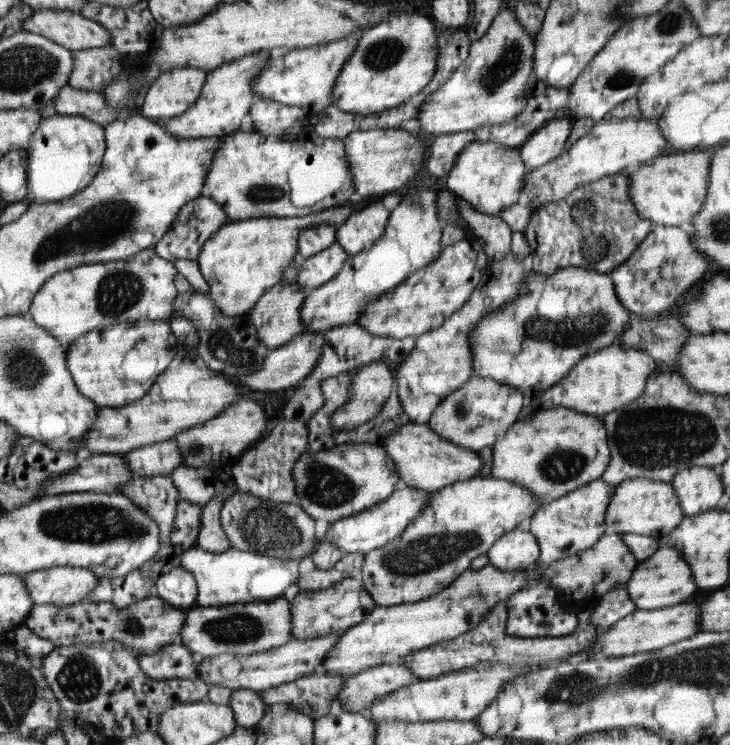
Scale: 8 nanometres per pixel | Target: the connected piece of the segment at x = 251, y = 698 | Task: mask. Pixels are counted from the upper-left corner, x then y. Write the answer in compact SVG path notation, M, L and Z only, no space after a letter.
M250 689L232 690L226 703L234 712L234 720L238 728L257 727L265 714L264 701L259 691Z

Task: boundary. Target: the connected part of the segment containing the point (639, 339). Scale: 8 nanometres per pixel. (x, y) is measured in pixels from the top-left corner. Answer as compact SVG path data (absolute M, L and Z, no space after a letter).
M630 313L631 322L625 326L618 342L627 349L646 351L656 362L666 366L676 364L676 359L691 337L692 332L676 318L640 318Z

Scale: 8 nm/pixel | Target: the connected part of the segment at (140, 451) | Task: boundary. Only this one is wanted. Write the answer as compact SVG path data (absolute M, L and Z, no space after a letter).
M164 441L122 453L134 477L161 477L183 464L184 456L177 442Z

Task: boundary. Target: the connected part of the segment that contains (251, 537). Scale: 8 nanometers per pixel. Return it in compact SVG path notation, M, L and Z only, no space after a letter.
M237 488L222 502L219 514L222 528L234 549L272 558L303 558L315 554L314 518L295 503L267 502Z

